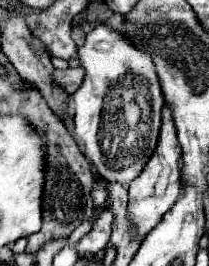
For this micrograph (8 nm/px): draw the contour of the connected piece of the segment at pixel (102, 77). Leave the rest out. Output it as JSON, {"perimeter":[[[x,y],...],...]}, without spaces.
{"perimeter":[[[96,27],[86,35],[86,43],[78,49],[78,59],[86,69],[86,79],[72,95],[74,139],[82,145],[84,157],[94,165],[100,179],[128,187],[142,173],[158,145],[164,97],[154,63],[150,55],[106,27]]]}

